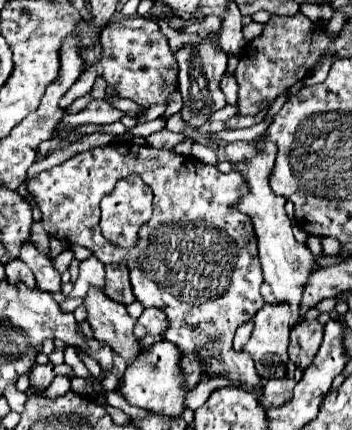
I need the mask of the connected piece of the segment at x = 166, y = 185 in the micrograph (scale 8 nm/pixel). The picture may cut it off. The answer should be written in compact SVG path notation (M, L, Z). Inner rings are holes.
M132 143L106 145L90 151L82 151L72 159L38 173L28 181L28 191L34 195L36 203L42 211L42 225L50 237L56 237L66 243L82 245L102 261L102 263L124 263L130 269L130 281L134 289L134 297L144 307L156 307L168 317L168 327L162 333L166 341L172 341L182 351L194 351L194 347L202 349L202 357L214 357L214 365L210 365L210 377L224 377L232 383L246 383L252 387L260 387L260 375L254 369L254 363L244 353L234 353L232 337L234 331L254 317L254 313L264 305L260 295L262 285L262 265L258 259L258 241L254 237L252 219L238 211L238 201L248 193L246 181L242 173L230 171L220 173L212 165L198 163L194 159L176 155L174 151L152 149L148 145L138 147ZM126 171L138 173L144 183L154 193L154 215L150 225L142 229L142 237L138 247L129 251L116 251L102 236L100 221L100 199L108 195L118 180L126 177ZM218 337L214 345L210 341Z

